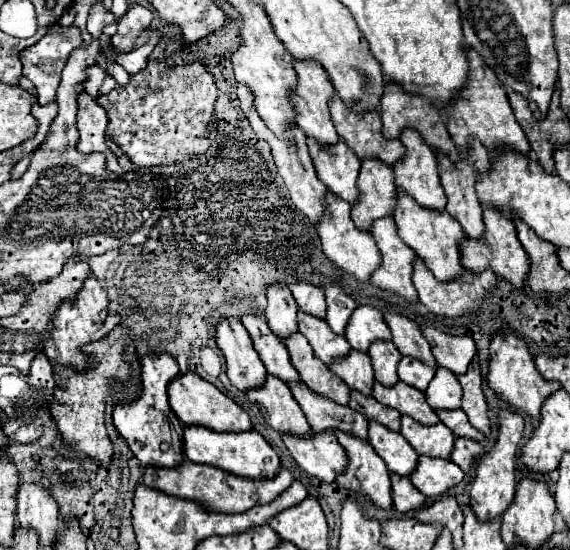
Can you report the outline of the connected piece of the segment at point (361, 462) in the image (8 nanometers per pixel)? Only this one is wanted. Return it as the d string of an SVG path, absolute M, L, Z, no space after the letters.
M339 434L339 444L349 456L347 470L335 480L341 488L351 488L357 494L365 494L381 508L391 508L391 480L385 462L375 454L369 442L359 442L351 434Z

